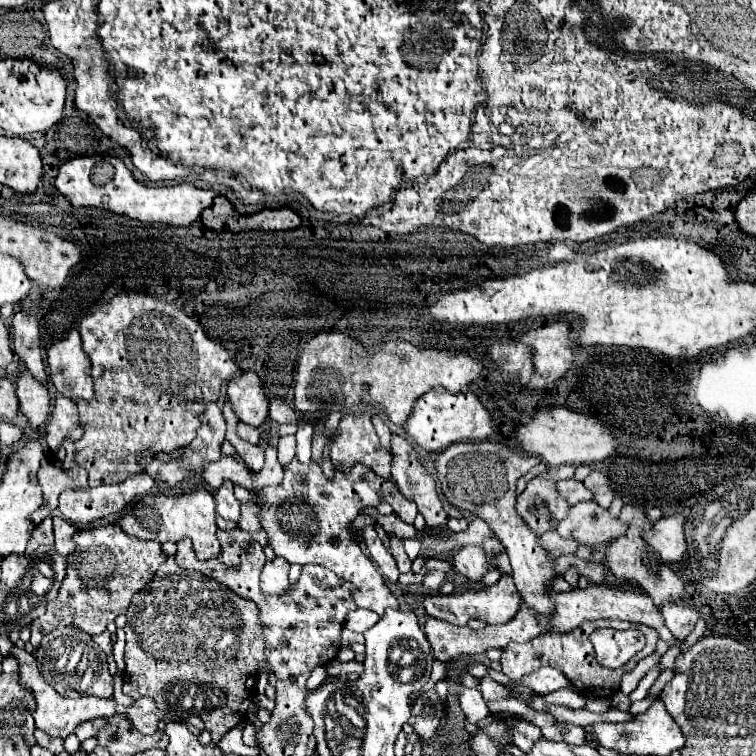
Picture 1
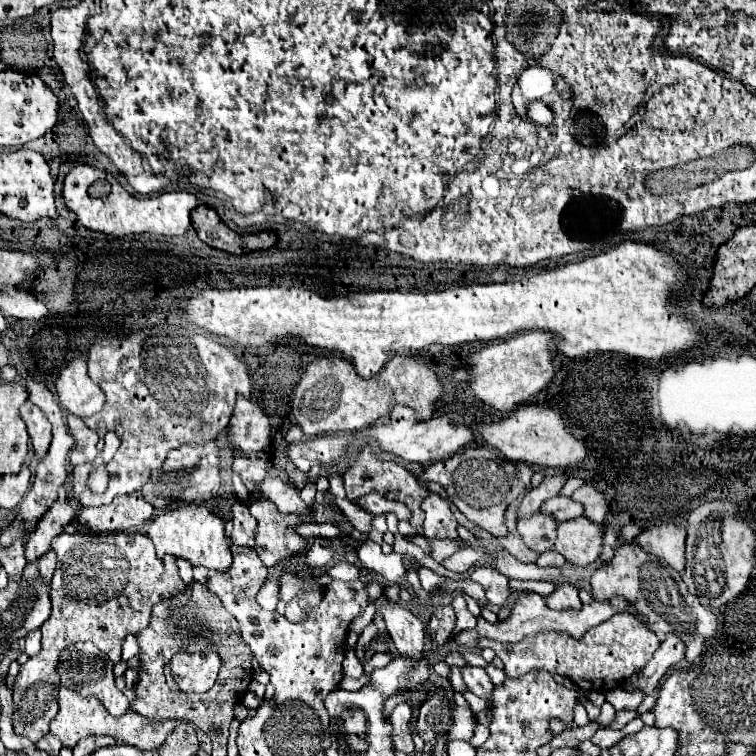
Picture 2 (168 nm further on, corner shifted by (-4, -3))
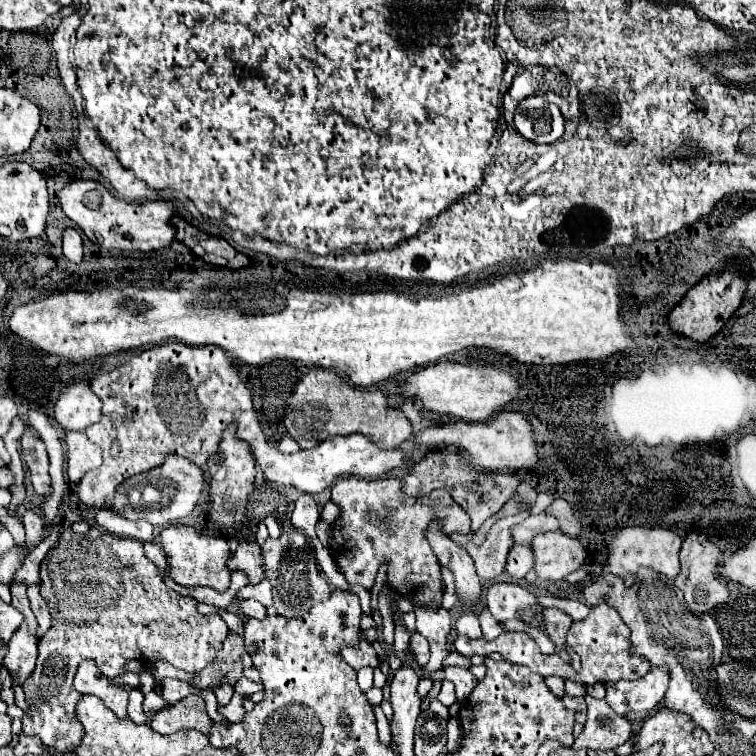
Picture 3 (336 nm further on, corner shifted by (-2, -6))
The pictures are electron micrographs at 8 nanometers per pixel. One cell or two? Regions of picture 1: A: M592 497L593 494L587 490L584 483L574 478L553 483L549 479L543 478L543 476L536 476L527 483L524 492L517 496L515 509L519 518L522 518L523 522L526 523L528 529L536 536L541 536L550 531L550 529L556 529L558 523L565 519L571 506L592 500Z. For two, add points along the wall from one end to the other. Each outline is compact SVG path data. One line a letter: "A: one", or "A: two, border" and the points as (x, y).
A: two, border (556, 483), (557, 494), (570, 506)

